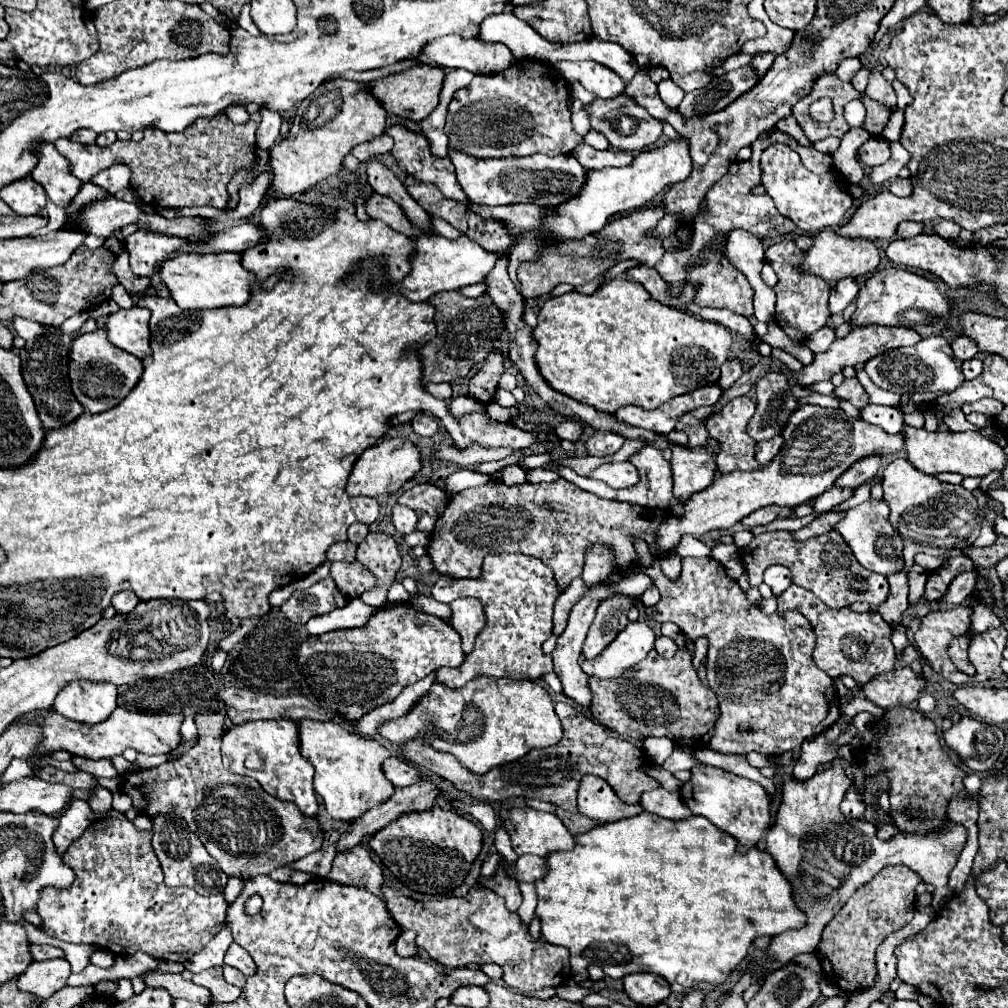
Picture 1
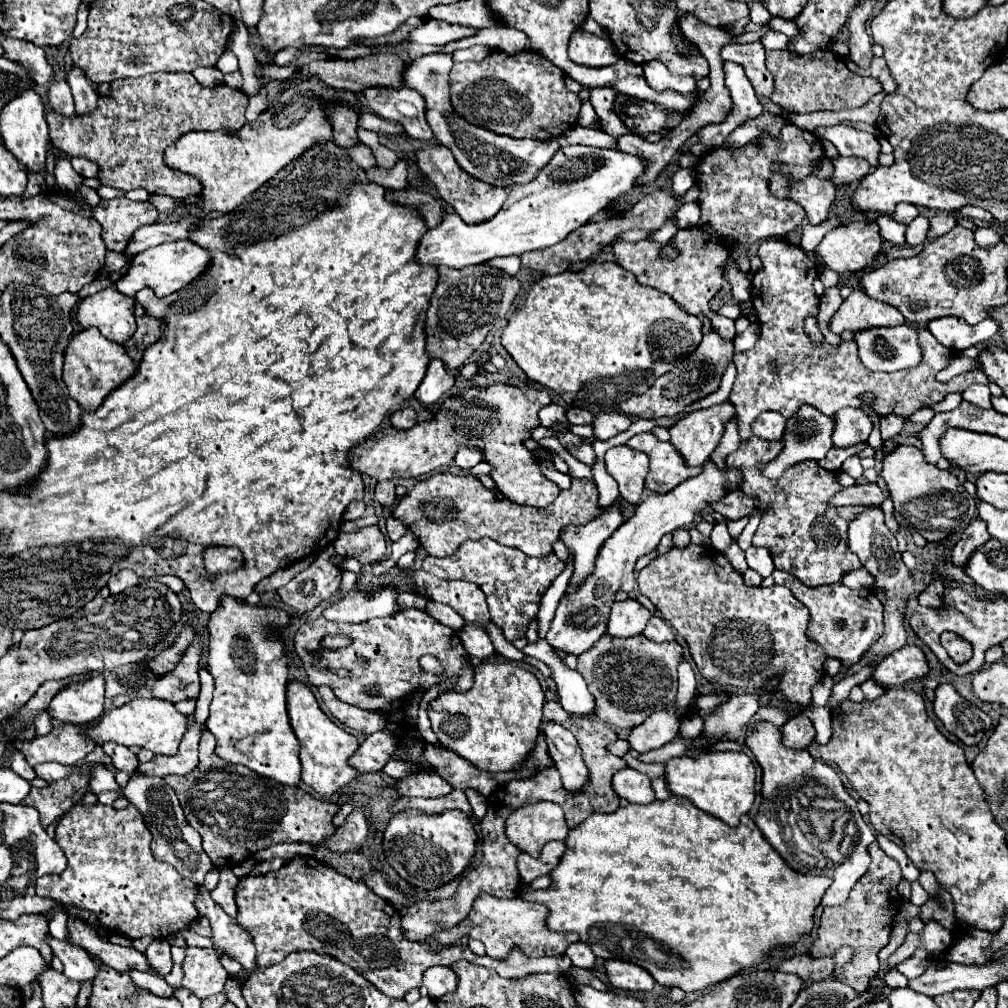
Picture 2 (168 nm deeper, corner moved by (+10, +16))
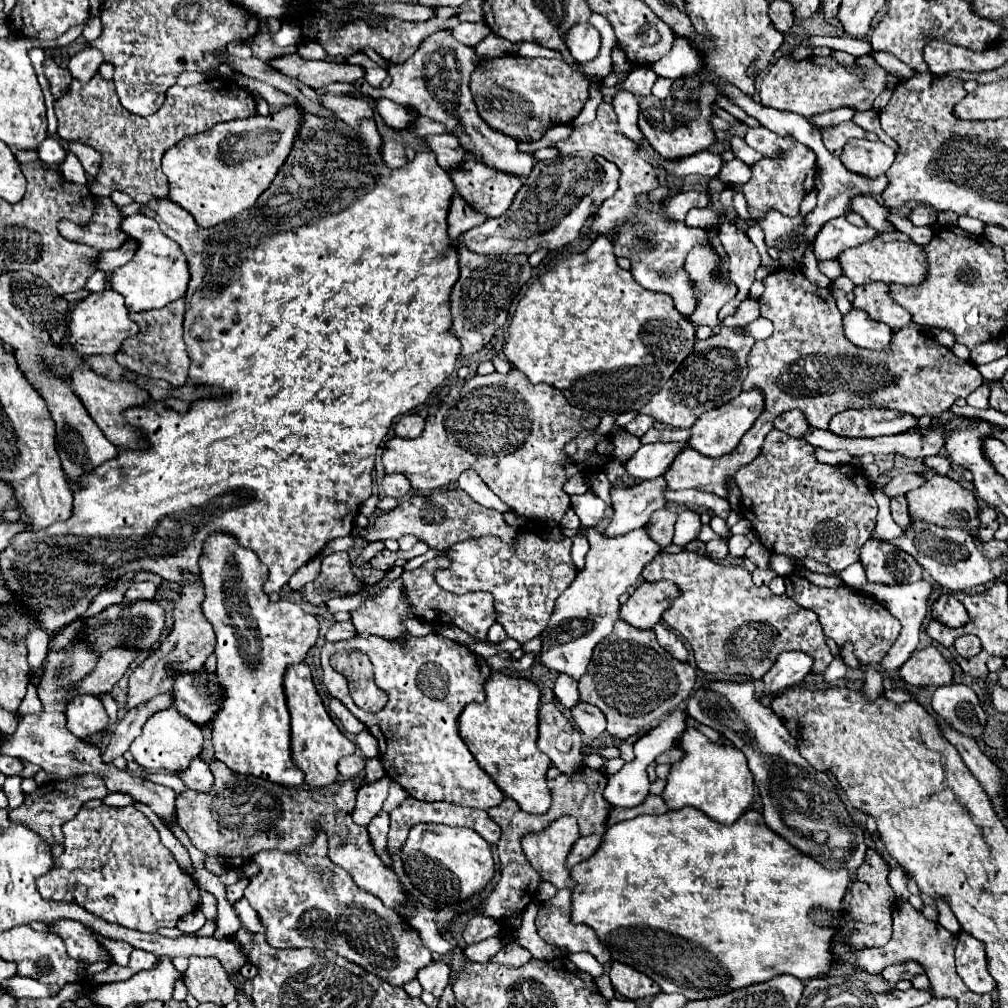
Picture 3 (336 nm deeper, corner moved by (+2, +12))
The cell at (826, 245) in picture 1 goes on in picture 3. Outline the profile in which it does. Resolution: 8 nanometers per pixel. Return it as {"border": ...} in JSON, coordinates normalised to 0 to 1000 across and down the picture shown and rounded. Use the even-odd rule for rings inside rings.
{"border":[[[888,230],[888,238],[882,232],[874,232],[870,238],[854,242],[850,246],[842,246],[834,250],[832,262],[840,276],[848,282],[860,280],[878,280],[878,282],[914,282],[920,278],[920,254],[916,244],[910,244],[900,232]]]}

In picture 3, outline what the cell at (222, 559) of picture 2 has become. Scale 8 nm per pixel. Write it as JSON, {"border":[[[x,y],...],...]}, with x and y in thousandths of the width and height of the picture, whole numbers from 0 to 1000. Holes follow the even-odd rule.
{"border":[[[225,528],[205,532],[197,565],[203,581],[201,609],[215,631],[215,671],[221,683],[221,700],[209,718],[213,752],[235,768],[249,768],[279,780],[299,780],[301,766],[289,754],[281,669],[287,659],[303,655],[314,635],[316,615],[293,597],[269,597],[261,587],[267,571],[263,560]]]}

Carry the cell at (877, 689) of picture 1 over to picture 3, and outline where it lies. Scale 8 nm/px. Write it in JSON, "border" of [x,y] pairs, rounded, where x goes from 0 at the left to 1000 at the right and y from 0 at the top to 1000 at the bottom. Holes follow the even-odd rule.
{"border":[[[926,641],[908,645],[908,649],[894,661],[892,671],[904,681],[936,681],[943,679],[945,665],[934,647]]]}

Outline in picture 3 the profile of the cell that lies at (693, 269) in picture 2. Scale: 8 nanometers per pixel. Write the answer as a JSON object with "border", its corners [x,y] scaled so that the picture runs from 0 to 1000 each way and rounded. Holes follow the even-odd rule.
{"border":[[[596,101],[592,107],[592,117],[584,123],[570,123],[568,131],[561,137],[549,143],[549,147],[555,153],[572,153],[572,151],[588,151],[592,155],[598,155],[600,159],[612,163],[616,175],[614,175],[614,188],[592,208],[592,214],[586,220],[586,228],[592,232],[608,234],[608,246],[612,256],[624,256],[626,258],[626,272],[628,276],[650,290],[660,290],[668,296],[670,306],[684,313],[689,304],[689,288],[688,280],[678,268],[680,254],[689,242],[705,242],[703,230],[697,226],[686,226],[678,220],[668,220],[664,214],[660,214],[658,200],[644,200],[642,192],[644,188],[654,185],[652,173],[648,165],[632,153],[632,143],[624,139],[612,125],[612,113],[608,109],[608,103]]]}

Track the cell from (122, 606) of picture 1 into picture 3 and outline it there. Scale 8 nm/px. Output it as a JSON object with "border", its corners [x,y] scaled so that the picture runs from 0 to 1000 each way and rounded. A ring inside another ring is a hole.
{"border":[[[138,577],[138,579],[132,579],[126,589],[124,589],[124,597],[132,599],[136,595],[152,595],[154,593],[154,579],[152,577]]]}

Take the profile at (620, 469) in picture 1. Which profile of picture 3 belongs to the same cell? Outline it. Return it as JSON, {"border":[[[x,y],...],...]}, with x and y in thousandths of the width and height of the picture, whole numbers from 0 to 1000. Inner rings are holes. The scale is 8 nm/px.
{"border":[[[650,438],[636,442],[622,458],[620,464],[624,470],[636,476],[658,472],[664,466],[664,460],[672,454],[672,448],[686,444],[682,438]]]}

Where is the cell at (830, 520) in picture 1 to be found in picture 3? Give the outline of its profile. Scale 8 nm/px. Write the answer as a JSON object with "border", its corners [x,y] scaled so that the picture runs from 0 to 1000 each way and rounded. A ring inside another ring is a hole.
{"border":[[[892,470],[888,472],[880,482],[878,488],[880,492],[890,492],[890,490],[900,490],[906,484],[912,484],[914,480],[918,480],[918,474],[914,470]]]}

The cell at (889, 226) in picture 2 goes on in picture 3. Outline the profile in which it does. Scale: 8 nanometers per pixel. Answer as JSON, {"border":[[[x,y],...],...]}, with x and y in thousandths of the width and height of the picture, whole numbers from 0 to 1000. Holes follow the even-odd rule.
{"border":[[[852,192],[852,194],[846,194],[844,198],[844,208],[854,212],[860,222],[872,230],[886,230],[888,226],[880,220],[880,212],[882,208],[878,204],[874,204],[866,194],[860,194],[860,192]]]}

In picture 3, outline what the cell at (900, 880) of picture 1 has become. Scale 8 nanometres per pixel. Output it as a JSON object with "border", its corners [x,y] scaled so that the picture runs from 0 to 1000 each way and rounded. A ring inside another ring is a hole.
{"border":[[[860,843],[858,855],[850,863],[850,873],[844,879],[844,909],[848,915],[848,927],[844,929],[846,940],[862,940],[862,938],[876,938],[884,933],[884,907],[890,901],[890,893],[886,889],[884,879],[880,877],[882,859],[880,855],[866,843]]]}

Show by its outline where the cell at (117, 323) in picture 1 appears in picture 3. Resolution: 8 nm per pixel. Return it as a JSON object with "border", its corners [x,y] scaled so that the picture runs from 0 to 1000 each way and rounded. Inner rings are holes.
{"border":[[[110,286],[102,290],[88,292],[84,298],[78,298],[74,306],[70,308],[68,317],[68,333],[66,341],[70,341],[76,349],[88,353],[88,351],[114,351],[120,339],[128,333],[136,331],[136,321],[128,317],[128,310],[122,302],[122,294],[112,290]]]}

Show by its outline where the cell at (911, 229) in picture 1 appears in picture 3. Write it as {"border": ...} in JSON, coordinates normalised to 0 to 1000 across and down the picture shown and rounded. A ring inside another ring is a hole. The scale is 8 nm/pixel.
{"border":[[[912,202],[902,210],[902,218],[908,224],[926,224],[930,220],[930,210],[918,202]]]}

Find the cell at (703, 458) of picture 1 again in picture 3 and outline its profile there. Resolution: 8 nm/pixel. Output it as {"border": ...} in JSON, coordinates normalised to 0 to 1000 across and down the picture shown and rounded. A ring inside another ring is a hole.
{"border":[[[747,385],[743,389],[735,389],[731,395],[727,395],[723,401],[717,401],[715,405],[707,407],[707,409],[699,409],[699,413],[693,413],[691,419],[686,425],[686,435],[684,440],[693,446],[699,452],[711,454],[711,452],[719,452],[723,448],[727,448],[731,444],[731,440],[735,438],[735,435],[739,433],[739,429],[749,421],[749,417],[755,413],[759,403],[759,395],[757,389],[753,385]]]}

